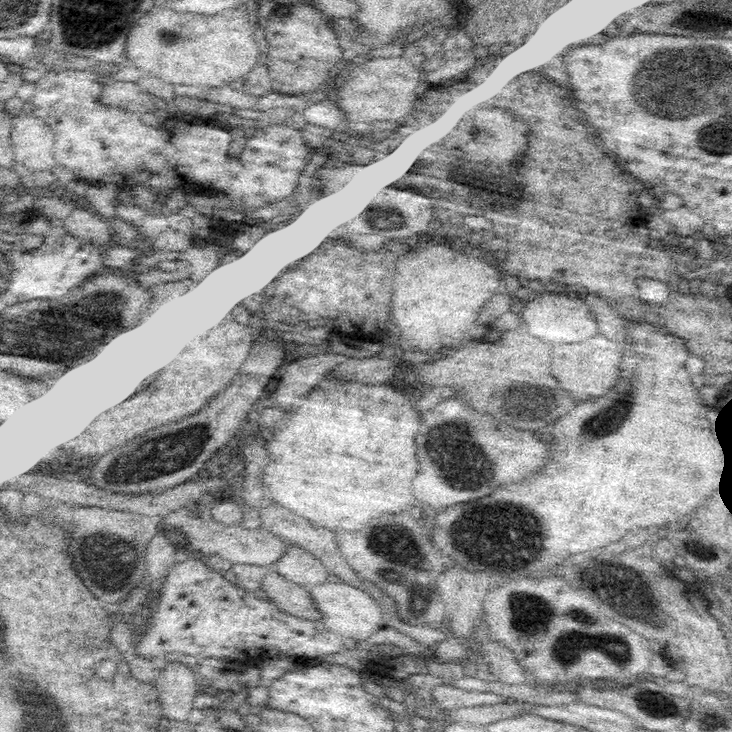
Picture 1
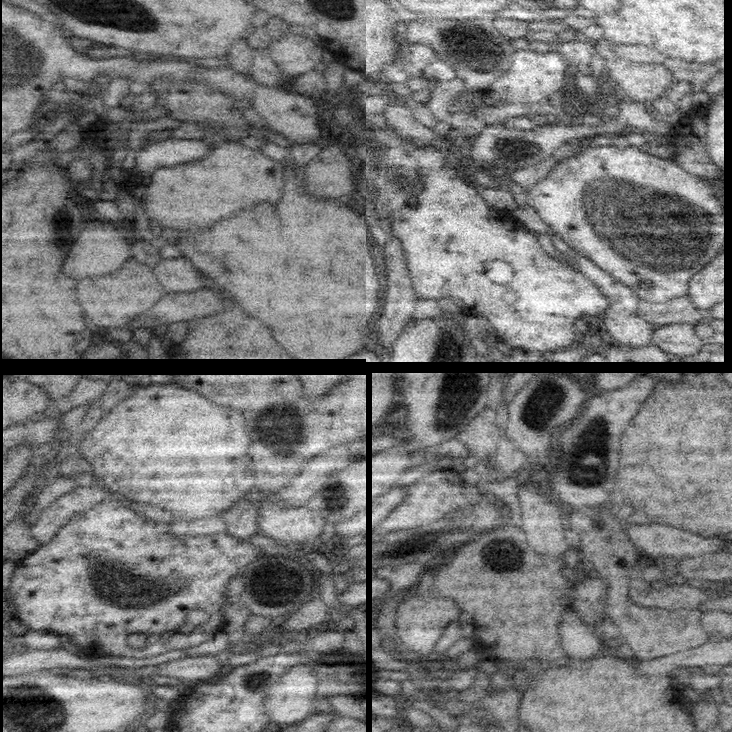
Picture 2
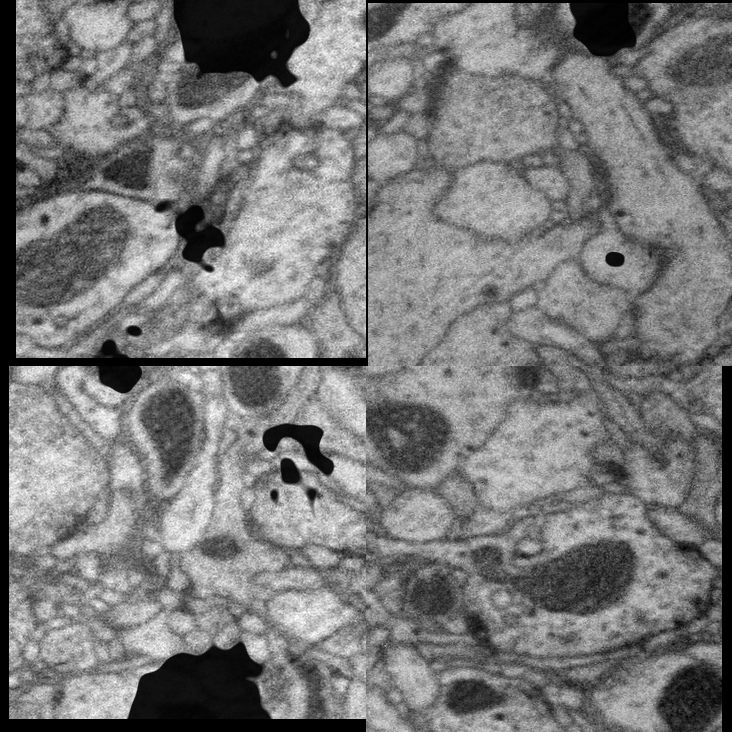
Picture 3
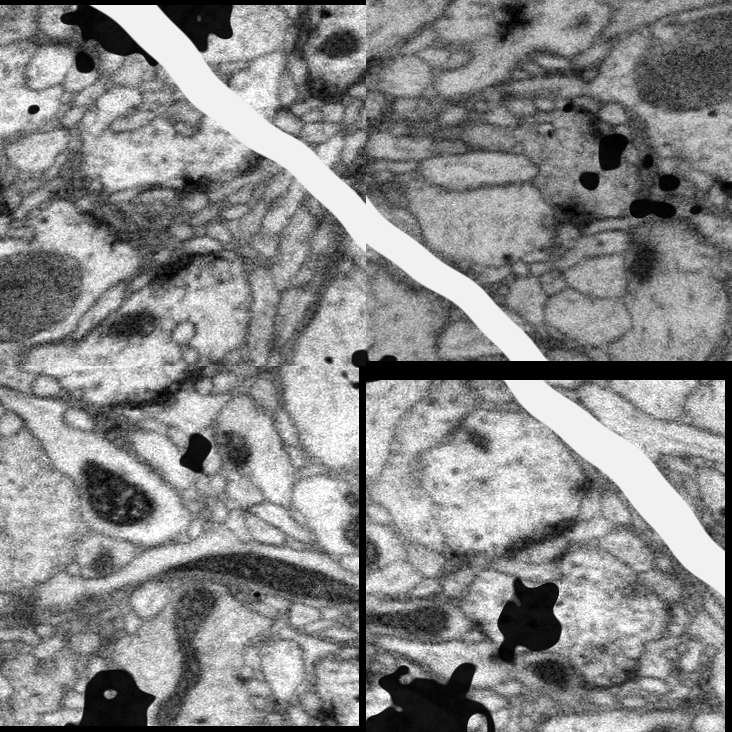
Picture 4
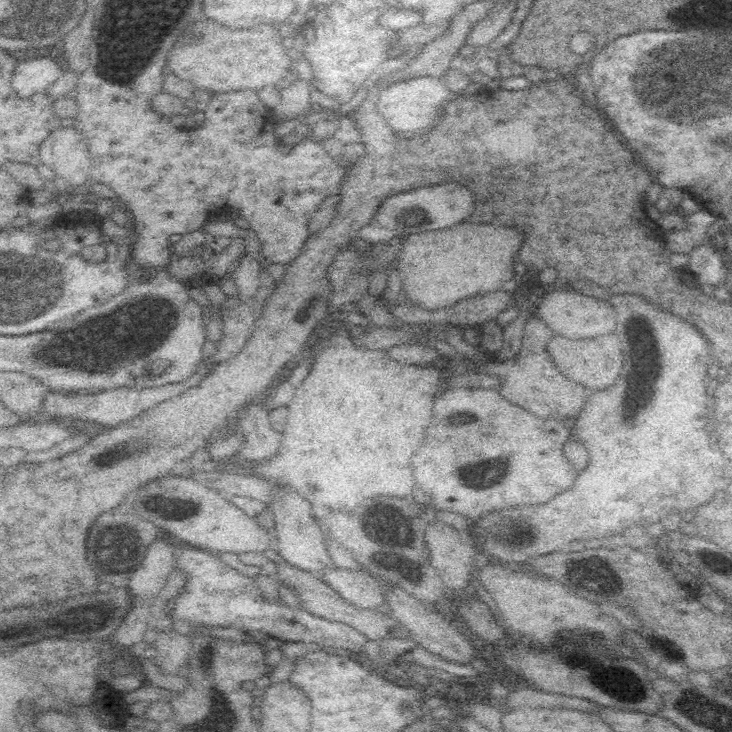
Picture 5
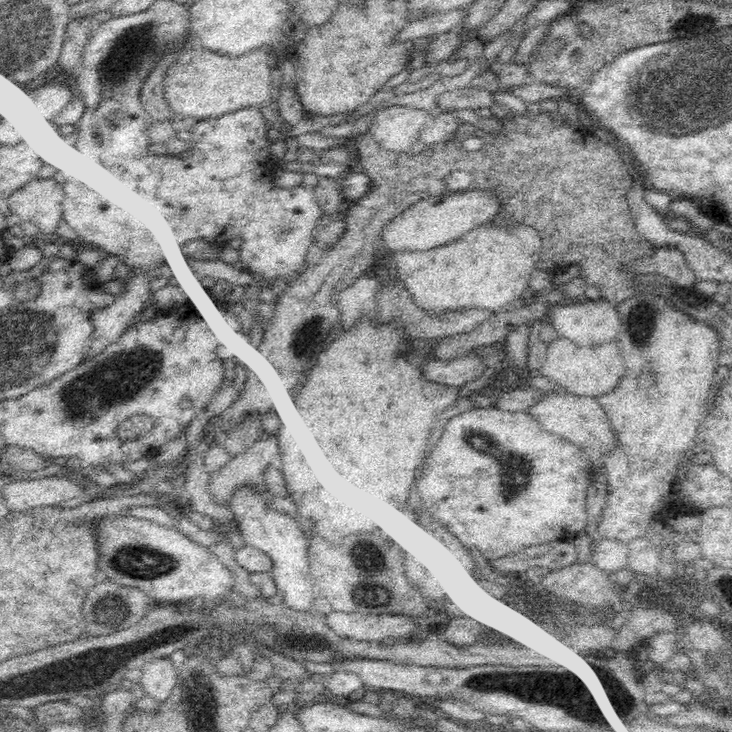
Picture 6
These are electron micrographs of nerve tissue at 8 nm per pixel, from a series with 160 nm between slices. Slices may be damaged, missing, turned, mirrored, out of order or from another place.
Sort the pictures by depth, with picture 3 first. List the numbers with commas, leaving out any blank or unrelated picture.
3, 2, 4, 6, 5, 1

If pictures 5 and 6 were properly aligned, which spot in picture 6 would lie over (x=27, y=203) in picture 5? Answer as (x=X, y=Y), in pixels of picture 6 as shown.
(x=7, y=263)

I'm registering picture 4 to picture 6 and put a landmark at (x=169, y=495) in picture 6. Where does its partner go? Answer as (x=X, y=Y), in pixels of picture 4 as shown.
(x=167, y=441)

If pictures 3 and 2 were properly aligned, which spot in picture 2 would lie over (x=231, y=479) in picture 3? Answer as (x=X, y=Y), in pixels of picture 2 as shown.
(x=491, y=465)

